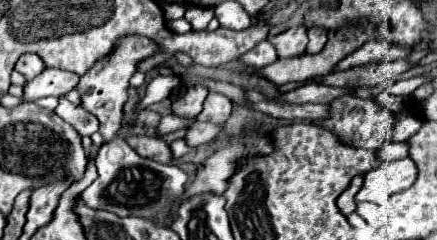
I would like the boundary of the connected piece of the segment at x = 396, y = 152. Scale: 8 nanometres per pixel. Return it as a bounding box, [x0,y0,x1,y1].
[377,143,407,161]

